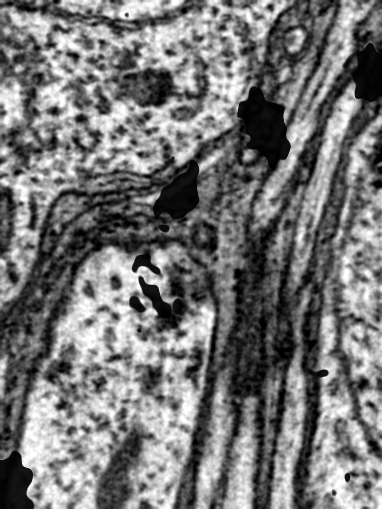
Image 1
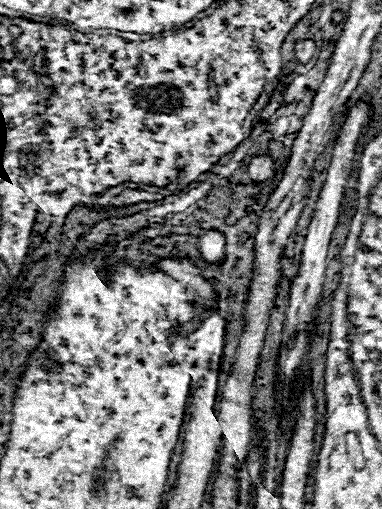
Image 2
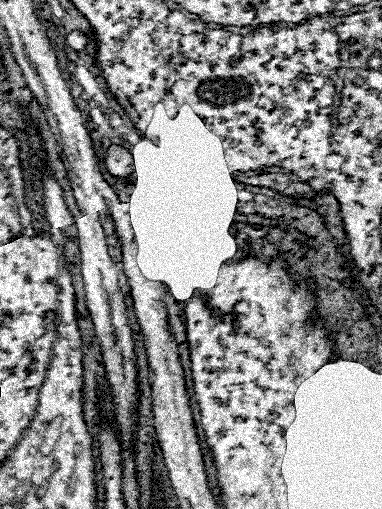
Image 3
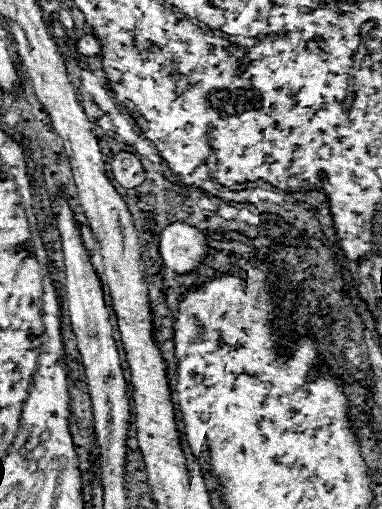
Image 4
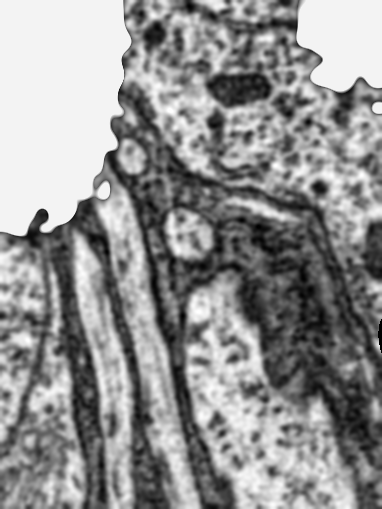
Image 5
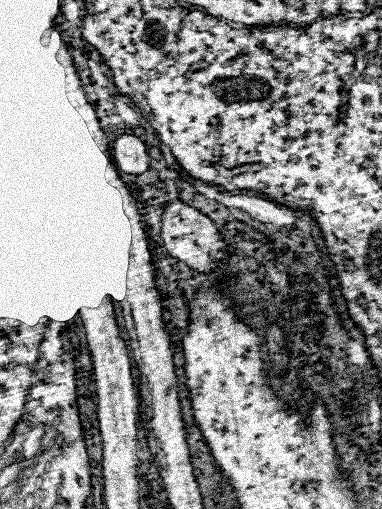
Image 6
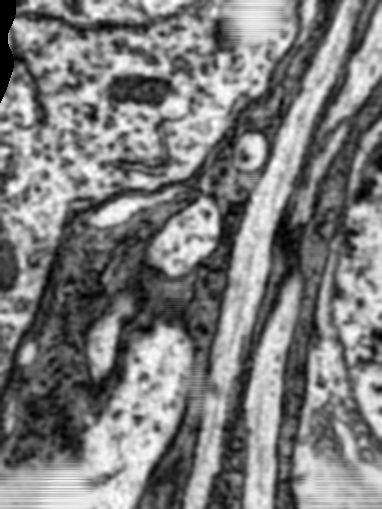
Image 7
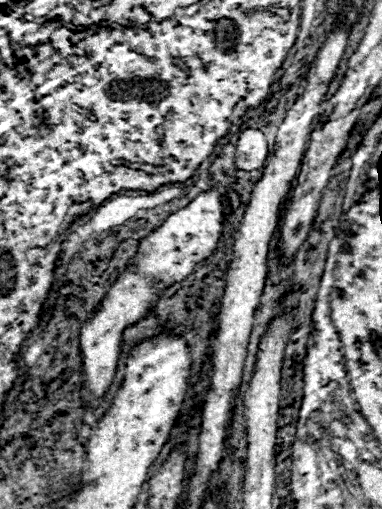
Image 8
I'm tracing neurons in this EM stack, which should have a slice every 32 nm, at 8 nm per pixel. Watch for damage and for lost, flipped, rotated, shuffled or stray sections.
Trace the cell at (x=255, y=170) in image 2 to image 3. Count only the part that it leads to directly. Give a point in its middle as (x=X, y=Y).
(x=120, y=163)

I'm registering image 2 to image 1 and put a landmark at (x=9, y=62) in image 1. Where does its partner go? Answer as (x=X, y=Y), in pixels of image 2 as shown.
(x=21, y=73)

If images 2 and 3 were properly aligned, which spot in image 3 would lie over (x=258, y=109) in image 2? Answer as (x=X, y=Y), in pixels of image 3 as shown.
(x=123, y=102)

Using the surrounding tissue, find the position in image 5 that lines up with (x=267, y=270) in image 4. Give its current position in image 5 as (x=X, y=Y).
(x=263, y=283)

